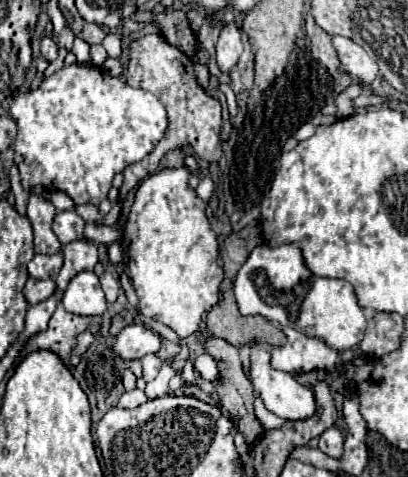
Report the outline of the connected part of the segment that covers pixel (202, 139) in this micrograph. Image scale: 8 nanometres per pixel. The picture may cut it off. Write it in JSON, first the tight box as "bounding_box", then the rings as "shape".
{"bounding_box":[120,34,222,200],"shape":[[[146,34],[138,40],[132,40],[128,46],[128,66],[126,66],[124,78],[128,86],[134,86],[134,88],[140,86],[158,96],[158,100],[166,106],[166,112],[168,112],[168,128],[166,128],[162,142],[158,142],[158,146],[146,158],[148,166],[156,166],[156,168],[146,168],[148,172],[124,172],[124,184],[120,188],[122,200],[130,188],[134,188],[140,180],[152,174],[150,170],[158,170],[158,162],[168,150],[188,144],[188,146],[196,146],[194,152],[200,158],[208,162],[220,160],[222,156],[222,142],[220,142],[222,106],[216,98],[208,96],[204,88],[196,82],[194,62],[182,50],[168,44],[162,34]]]}

